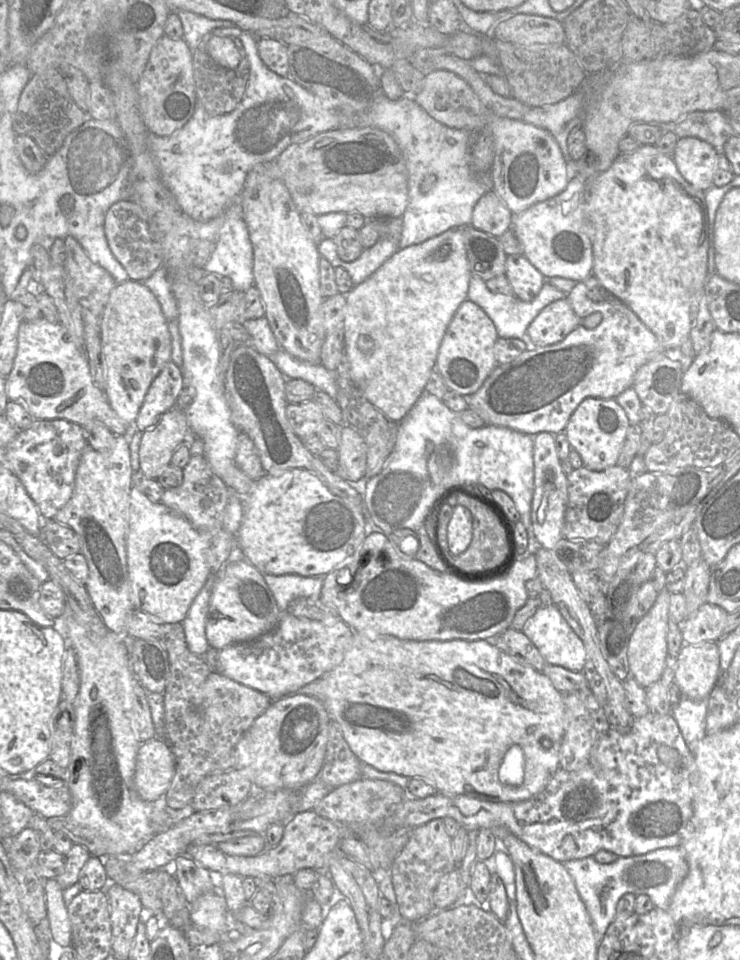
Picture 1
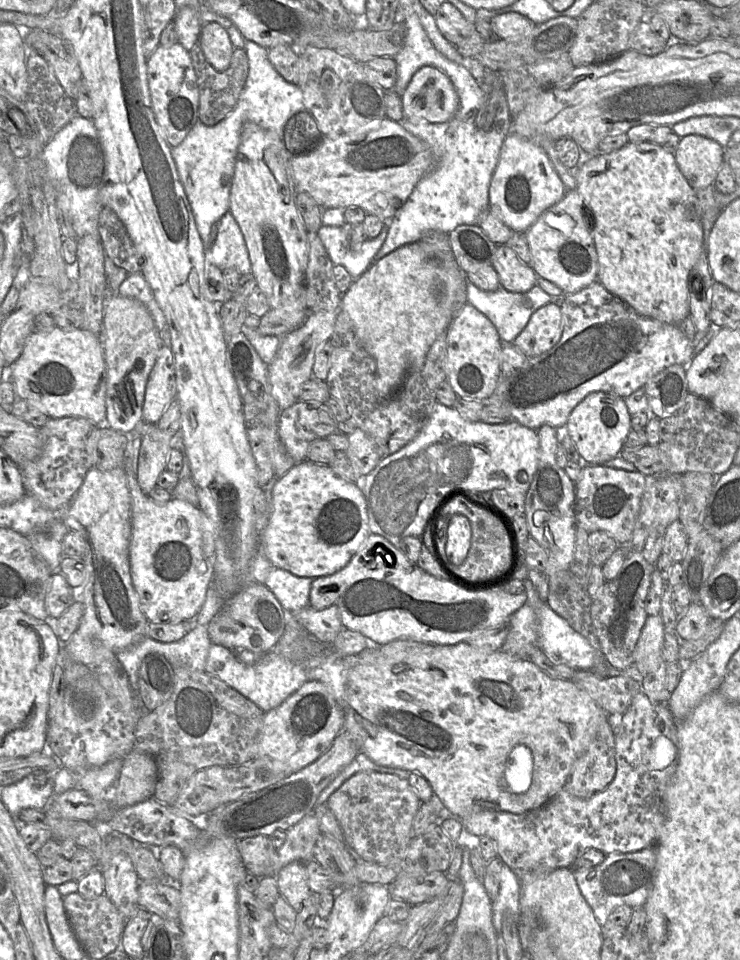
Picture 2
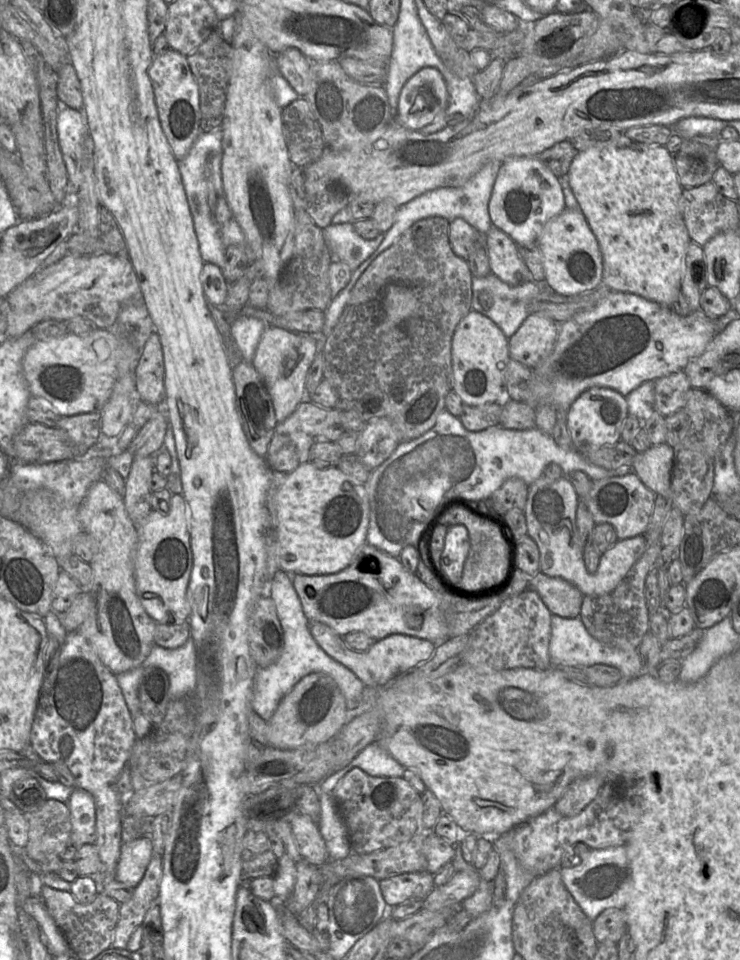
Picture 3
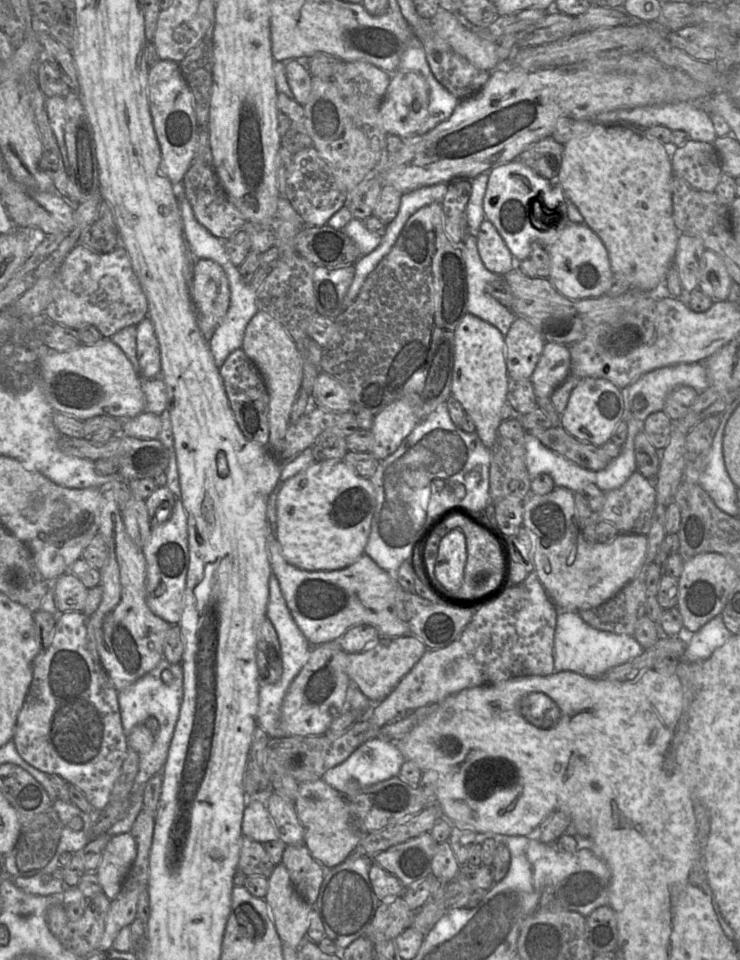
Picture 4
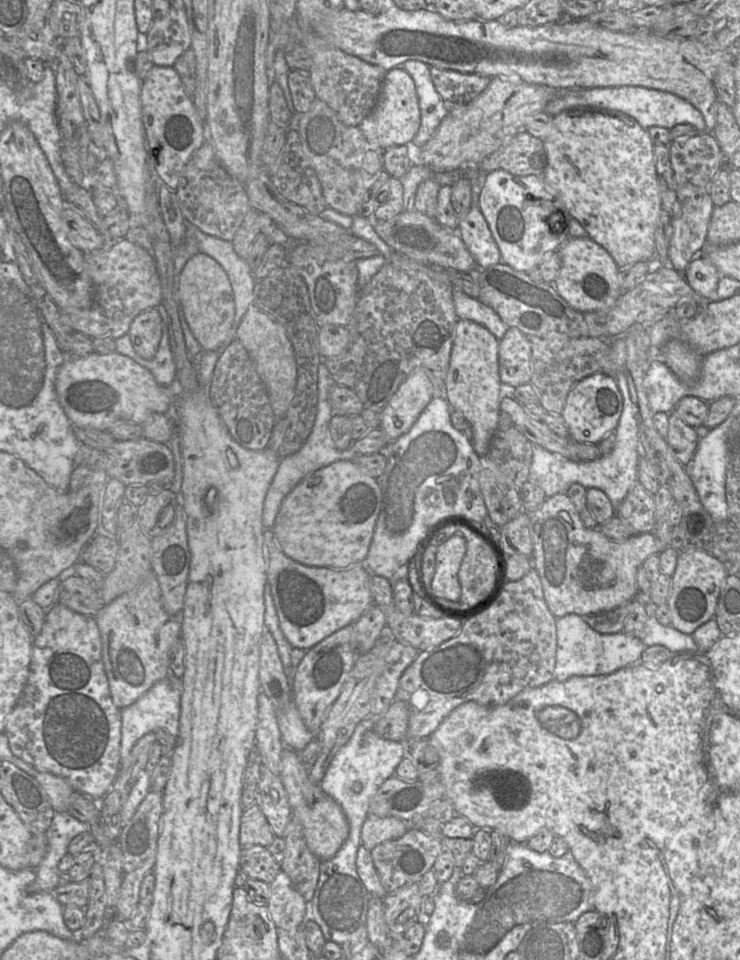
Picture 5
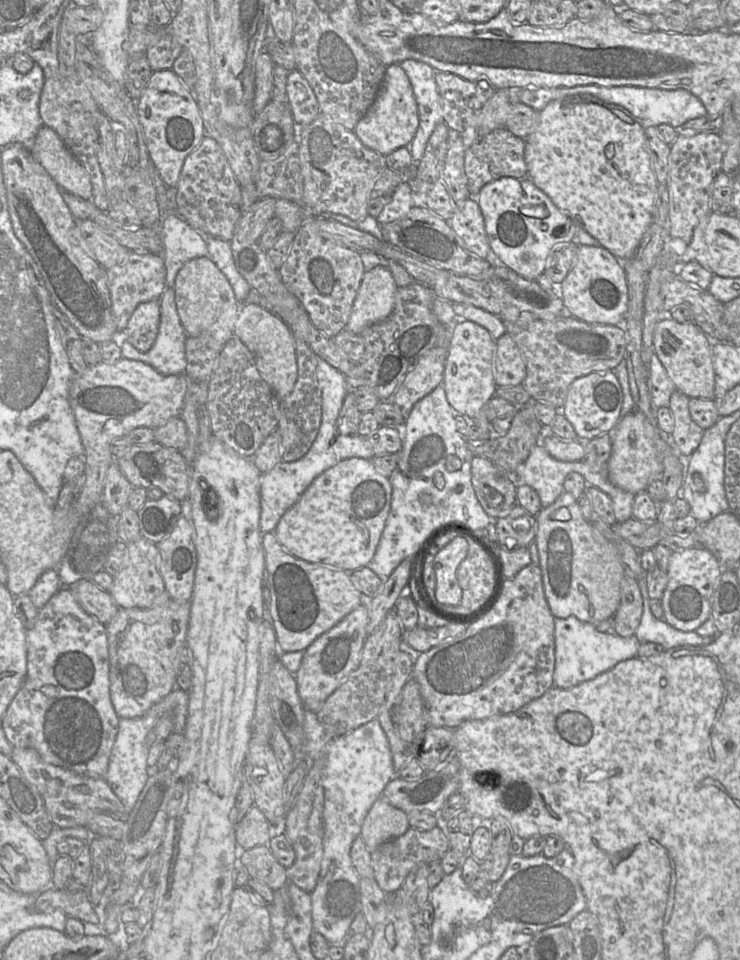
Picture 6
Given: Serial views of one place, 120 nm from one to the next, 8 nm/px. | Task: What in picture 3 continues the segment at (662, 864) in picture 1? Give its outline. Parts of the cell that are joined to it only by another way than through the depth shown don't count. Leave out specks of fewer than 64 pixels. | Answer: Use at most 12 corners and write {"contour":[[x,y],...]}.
{"contour":[[625,846],[591,849],[559,868],[590,921],[625,909],[633,876]]}

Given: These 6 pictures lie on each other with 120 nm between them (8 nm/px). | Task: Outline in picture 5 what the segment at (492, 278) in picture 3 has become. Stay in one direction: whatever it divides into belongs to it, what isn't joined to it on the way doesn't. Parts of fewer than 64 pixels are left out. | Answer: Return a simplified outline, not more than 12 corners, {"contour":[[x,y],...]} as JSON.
{"contour":[[453,289],[459,320],[484,326],[498,341],[508,326],[492,308]]}

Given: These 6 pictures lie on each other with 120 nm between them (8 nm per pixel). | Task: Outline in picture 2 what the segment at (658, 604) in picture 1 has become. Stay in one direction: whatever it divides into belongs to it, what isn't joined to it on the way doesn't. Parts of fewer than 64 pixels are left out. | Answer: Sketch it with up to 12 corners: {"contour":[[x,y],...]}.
{"contour":[[661,614],[648,615],[634,650],[642,677],[662,655]]}

